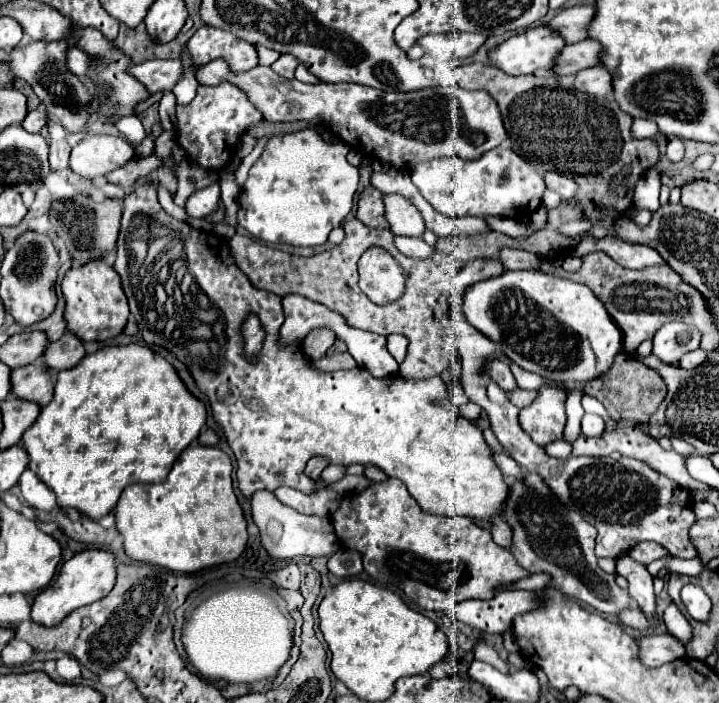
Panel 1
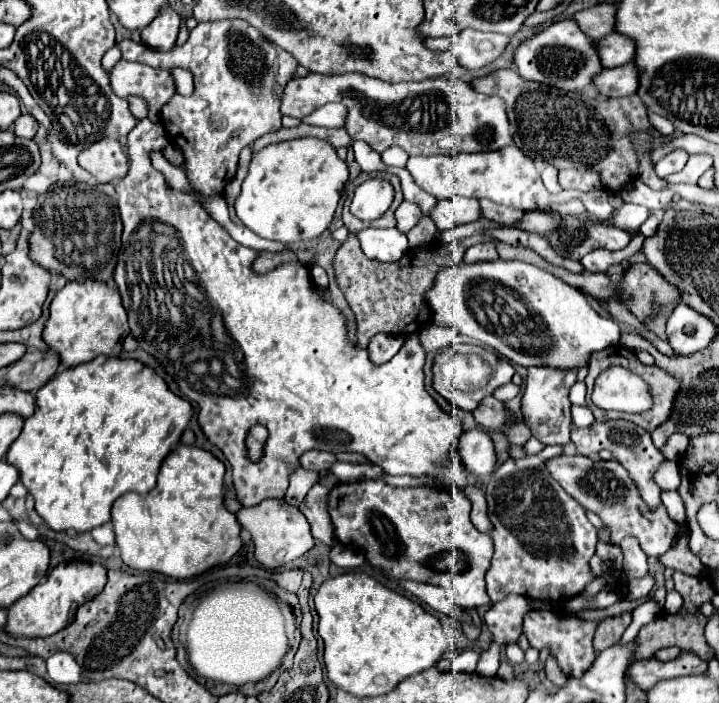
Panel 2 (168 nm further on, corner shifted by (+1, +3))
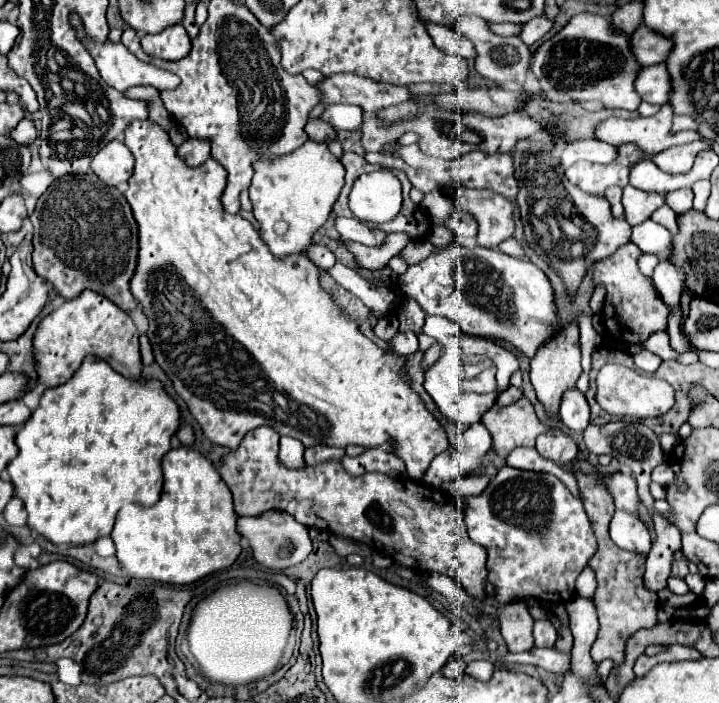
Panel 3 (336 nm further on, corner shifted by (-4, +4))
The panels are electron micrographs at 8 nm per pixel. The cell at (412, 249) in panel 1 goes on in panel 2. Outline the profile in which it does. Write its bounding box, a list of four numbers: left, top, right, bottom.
[356,229,406,263]

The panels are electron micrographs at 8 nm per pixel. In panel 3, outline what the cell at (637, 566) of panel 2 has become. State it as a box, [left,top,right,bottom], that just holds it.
[611,512,651,556]

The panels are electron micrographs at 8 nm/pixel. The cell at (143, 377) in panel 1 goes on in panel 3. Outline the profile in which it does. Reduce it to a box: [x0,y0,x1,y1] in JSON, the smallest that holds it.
[7,356,181,544]

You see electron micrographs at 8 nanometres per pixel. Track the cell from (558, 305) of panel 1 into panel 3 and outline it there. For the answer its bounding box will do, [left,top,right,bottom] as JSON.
[401,242,563,358]

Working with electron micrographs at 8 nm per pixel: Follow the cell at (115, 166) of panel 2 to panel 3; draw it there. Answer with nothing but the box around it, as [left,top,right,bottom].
[91,140,135,186]

